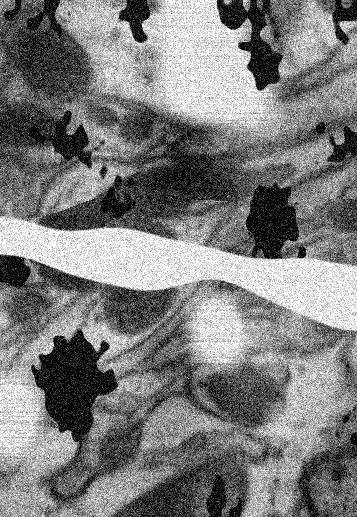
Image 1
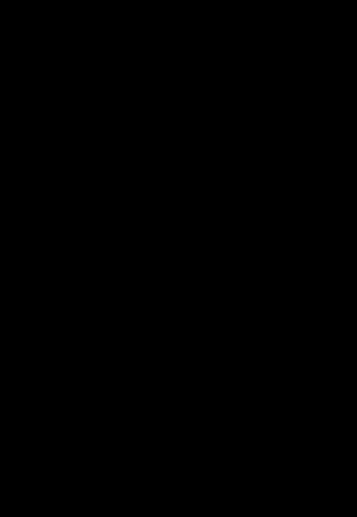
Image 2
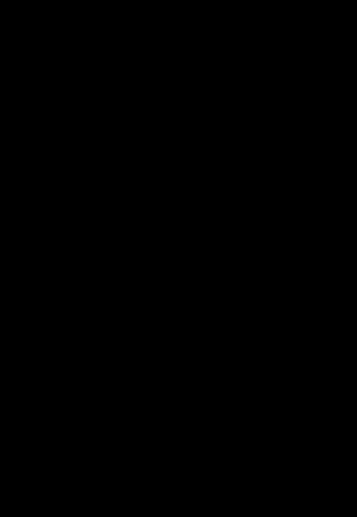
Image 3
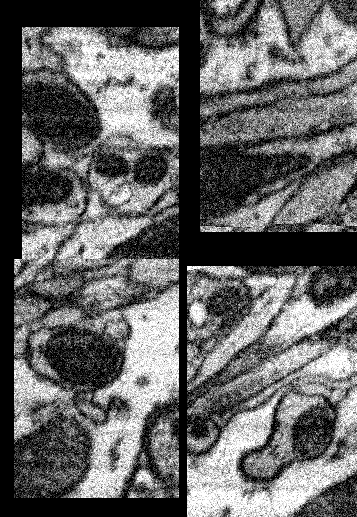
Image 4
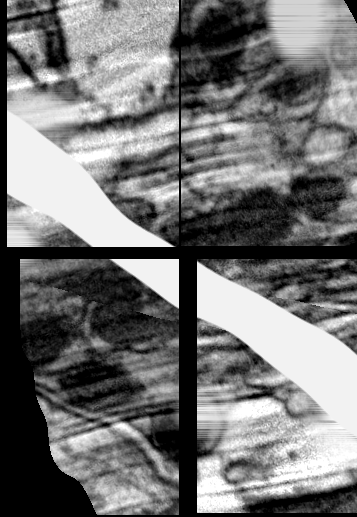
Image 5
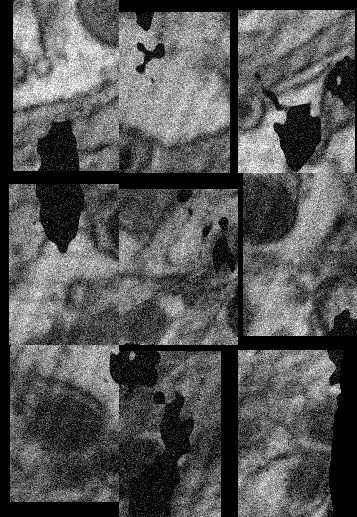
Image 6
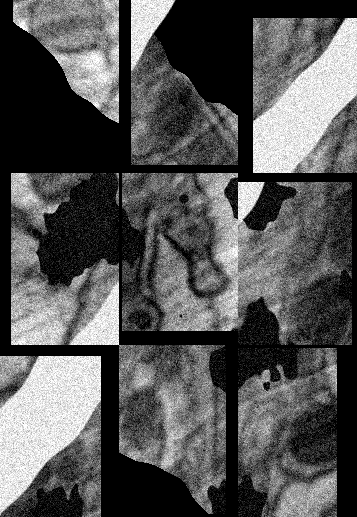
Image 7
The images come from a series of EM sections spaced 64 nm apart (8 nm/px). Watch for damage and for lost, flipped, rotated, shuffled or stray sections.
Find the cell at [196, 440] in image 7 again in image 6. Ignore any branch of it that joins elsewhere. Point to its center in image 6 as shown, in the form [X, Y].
[246, 45]

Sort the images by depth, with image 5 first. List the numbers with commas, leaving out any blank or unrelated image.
5, 7, 6, 1, 4

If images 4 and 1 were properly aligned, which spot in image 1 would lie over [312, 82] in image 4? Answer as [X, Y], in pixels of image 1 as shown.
[299, 77]

